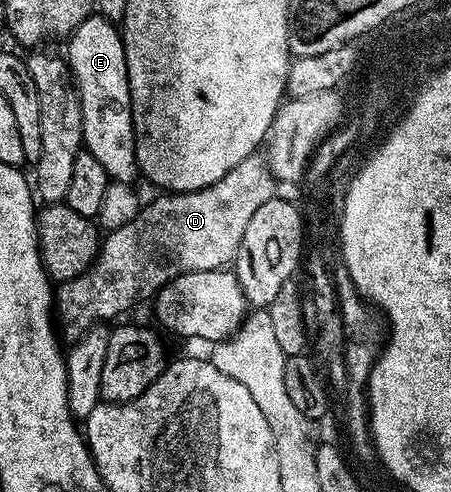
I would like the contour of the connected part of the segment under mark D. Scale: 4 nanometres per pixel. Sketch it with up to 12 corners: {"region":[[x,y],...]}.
{"region":[[261,155],[166,192],[56,288],[70,342],[189,272],[233,265],[275,199]]}

